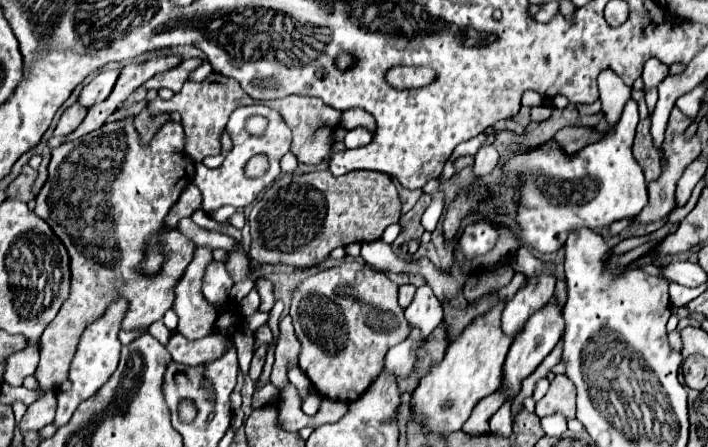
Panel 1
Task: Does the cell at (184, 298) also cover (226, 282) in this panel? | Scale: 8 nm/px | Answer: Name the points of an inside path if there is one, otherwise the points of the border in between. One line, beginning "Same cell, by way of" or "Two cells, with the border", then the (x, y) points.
Two cells, with the border (214, 260), (207, 264), (200, 287), (200, 293), (203, 293), (203, 298), (208, 302), (208, 305), (214, 306)

